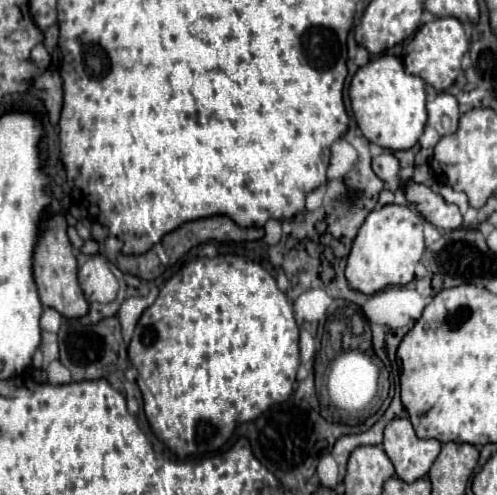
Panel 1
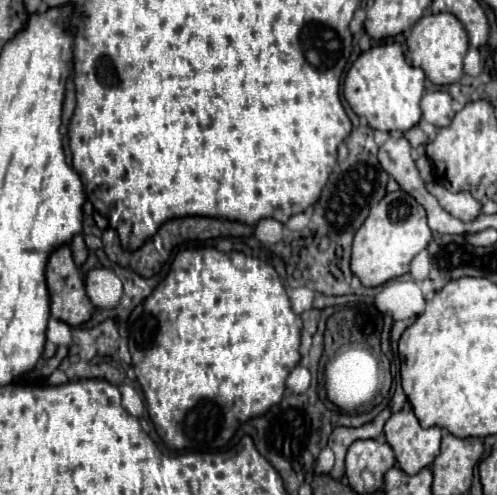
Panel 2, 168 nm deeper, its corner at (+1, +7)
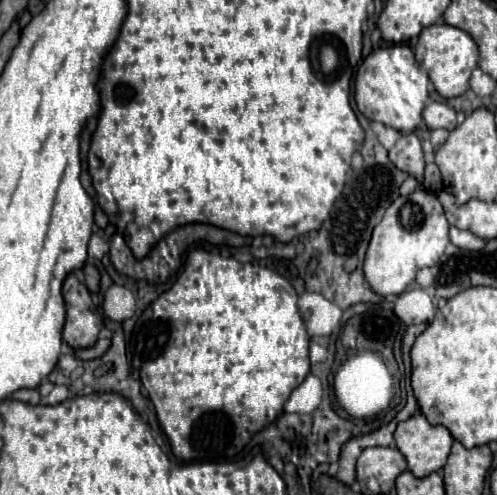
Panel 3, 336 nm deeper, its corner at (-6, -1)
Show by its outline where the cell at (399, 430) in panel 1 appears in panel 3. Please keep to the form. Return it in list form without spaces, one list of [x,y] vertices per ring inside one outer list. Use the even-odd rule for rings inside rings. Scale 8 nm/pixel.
[[[417,412],[409,420],[399,422],[395,444],[407,458],[409,470],[417,478],[425,478],[445,466],[453,436],[445,426],[433,426],[421,412]]]

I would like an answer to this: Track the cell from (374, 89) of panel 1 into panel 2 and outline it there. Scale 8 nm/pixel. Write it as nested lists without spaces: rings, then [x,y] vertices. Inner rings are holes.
[[[388,42],[362,52],[346,74],[344,98],[350,108],[366,118],[368,126],[384,132],[408,132],[420,122],[420,98],[424,94],[424,72],[406,62],[402,46]]]

